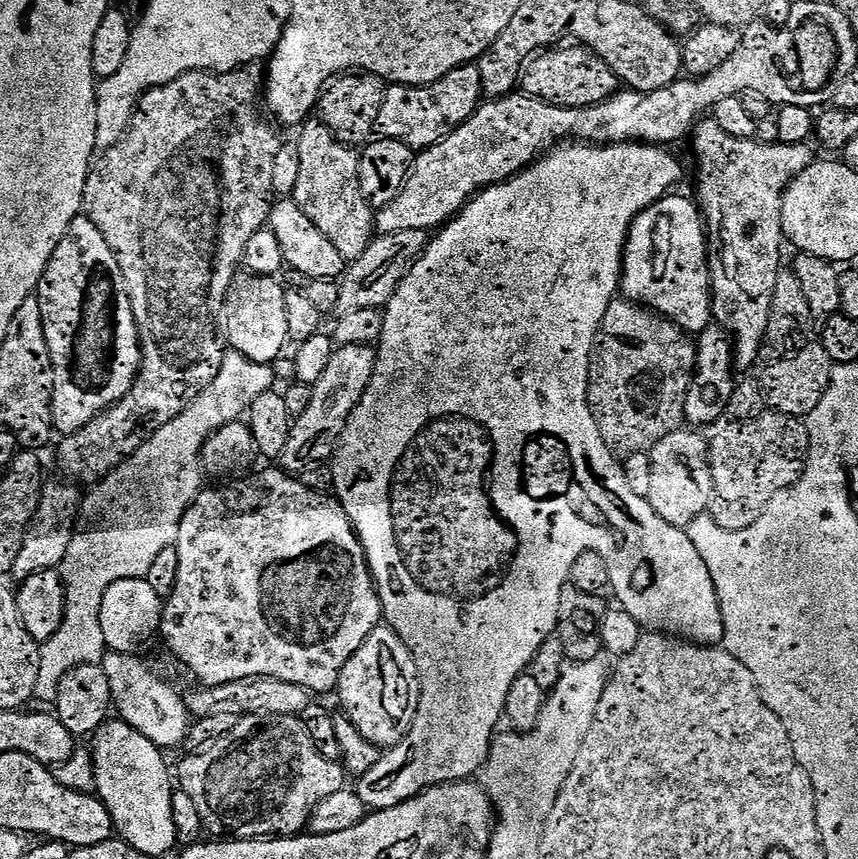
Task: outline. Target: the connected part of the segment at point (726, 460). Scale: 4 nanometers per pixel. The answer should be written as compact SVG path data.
M766 410L750 422L717 419L706 429L708 465L712 468L712 498L720 507L719 523L733 530L746 528L783 488L800 481L808 454L806 428L797 417Z

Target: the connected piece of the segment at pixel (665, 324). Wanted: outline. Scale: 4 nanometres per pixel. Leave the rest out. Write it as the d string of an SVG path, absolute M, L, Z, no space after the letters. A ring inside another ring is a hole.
M613 299L600 323L596 346L588 371L588 405L596 419L602 442L617 457L651 453L662 438L681 431L684 407L692 373L696 371L696 346L693 337L671 320L627 299Z

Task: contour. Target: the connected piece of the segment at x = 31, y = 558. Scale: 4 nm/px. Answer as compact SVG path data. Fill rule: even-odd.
M59 478L43 485L40 489L40 501L36 507L36 515L28 525L28 533L24 535L22 546L18 550L18 558L10 573L11 579L23 582L27 576L39 572L51 572L63 565L72 537L78 528L76 515L82 512L82 491L79 483L68 478Z

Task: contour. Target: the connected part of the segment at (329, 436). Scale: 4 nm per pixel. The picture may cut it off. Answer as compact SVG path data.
M339 346L333 351L326 370L322 370L322 378L311 385L312 397L308 400L308 405L304 408L304 413L300 417L291 421L288 429L288 437L284 443L284 449L280 451L278 464L283 471L289 474L304 474L307 468L316 468L320 463L331 461L336 445L344 432L344 427L348 425L348 419L352 417L352 411L360 405L360 400L364 397L364 391L370 386L372 375L376 369L377 349L372 346Z

